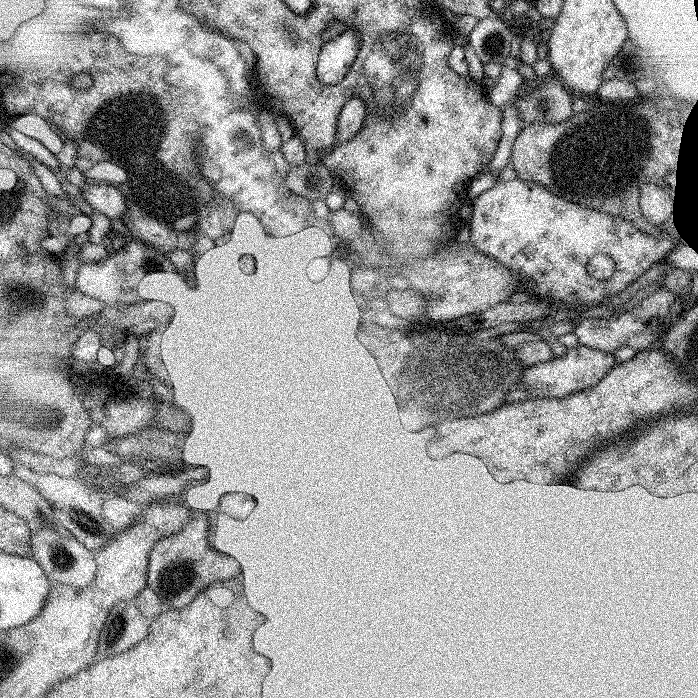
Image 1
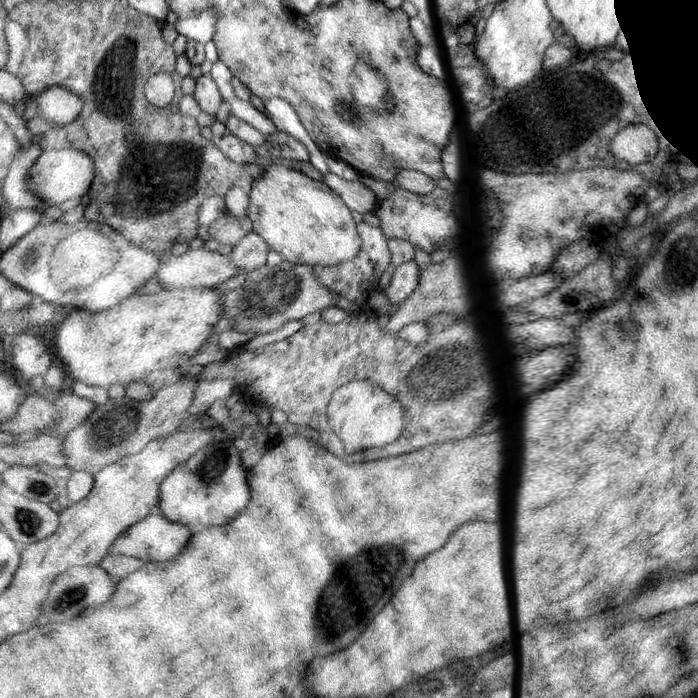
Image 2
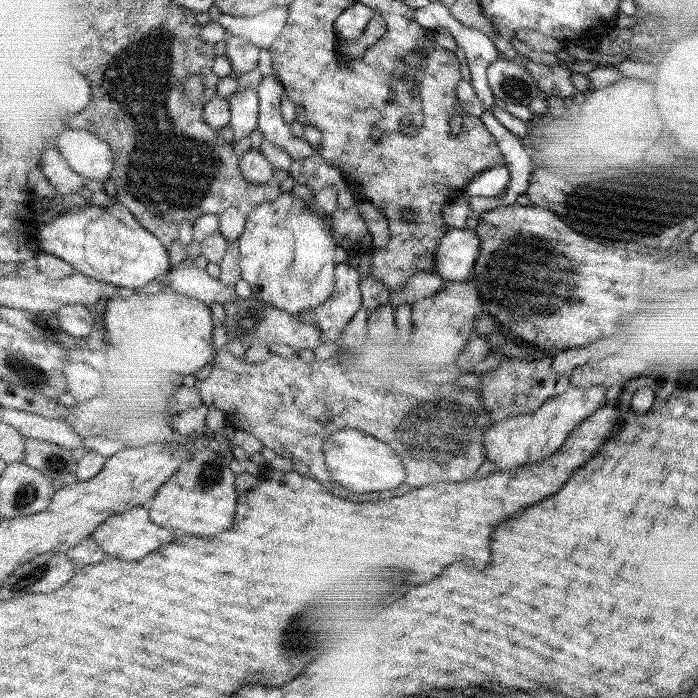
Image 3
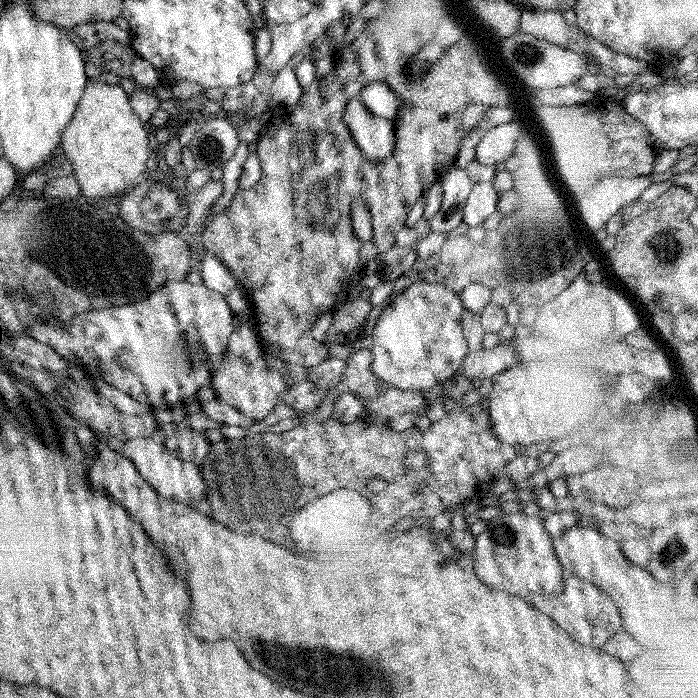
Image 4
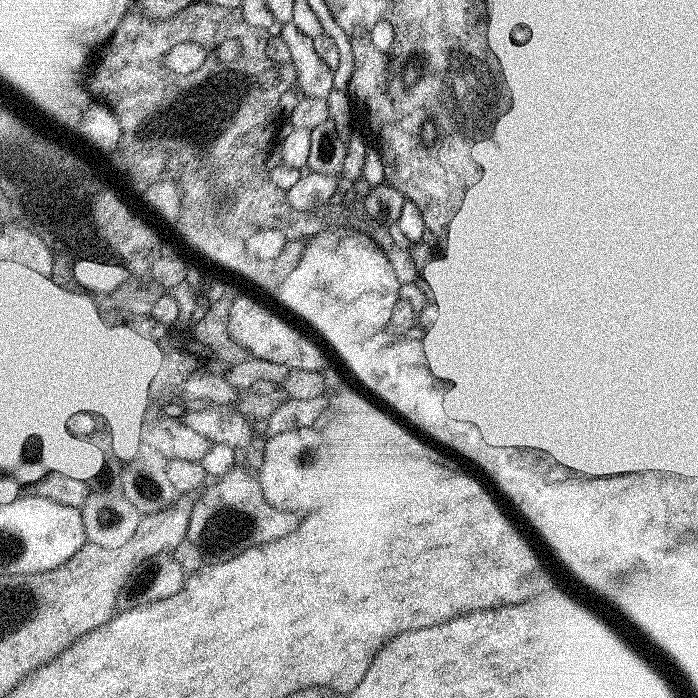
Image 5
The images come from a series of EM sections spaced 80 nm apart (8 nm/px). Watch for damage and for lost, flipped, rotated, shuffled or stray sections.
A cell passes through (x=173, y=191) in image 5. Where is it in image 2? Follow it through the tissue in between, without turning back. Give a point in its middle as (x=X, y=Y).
(x=63, y=175)

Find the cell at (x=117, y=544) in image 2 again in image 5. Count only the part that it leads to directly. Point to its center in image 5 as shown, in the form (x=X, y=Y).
(x=231, y=517)

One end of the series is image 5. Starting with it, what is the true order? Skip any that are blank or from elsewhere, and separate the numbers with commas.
5, 1, 4, 3, 2

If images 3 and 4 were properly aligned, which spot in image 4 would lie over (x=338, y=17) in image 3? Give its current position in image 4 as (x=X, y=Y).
(x=395, y=97)

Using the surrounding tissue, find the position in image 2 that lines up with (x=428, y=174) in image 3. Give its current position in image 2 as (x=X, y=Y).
(x=416, y=141)

